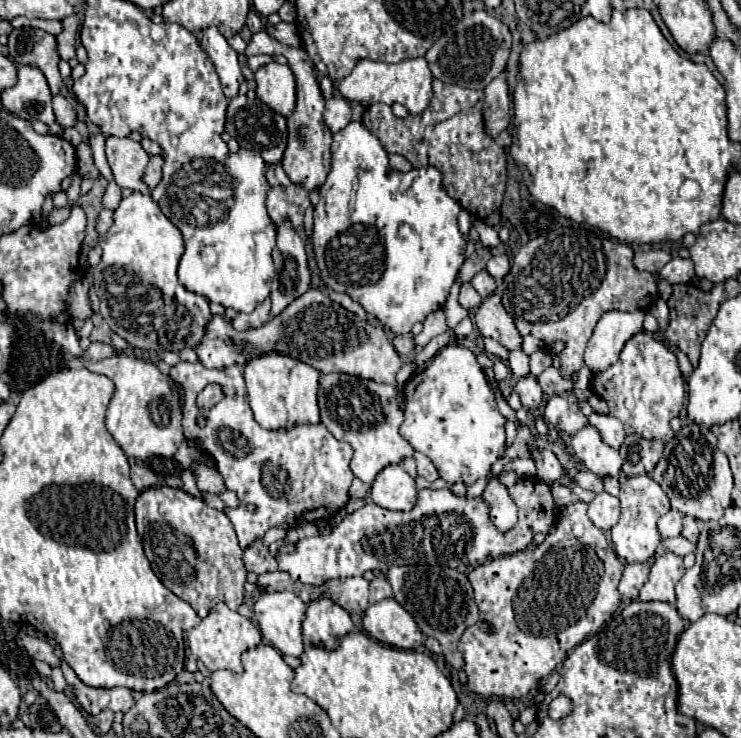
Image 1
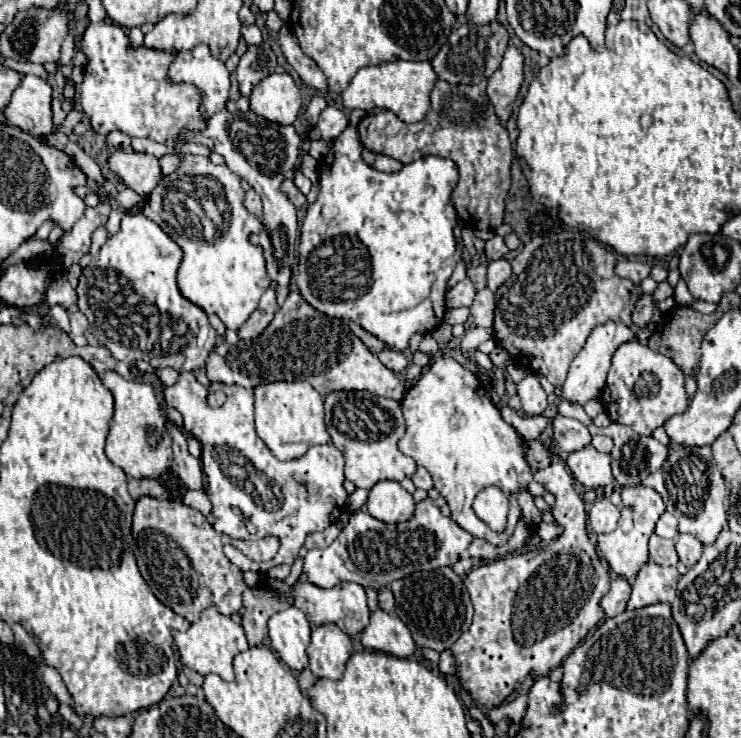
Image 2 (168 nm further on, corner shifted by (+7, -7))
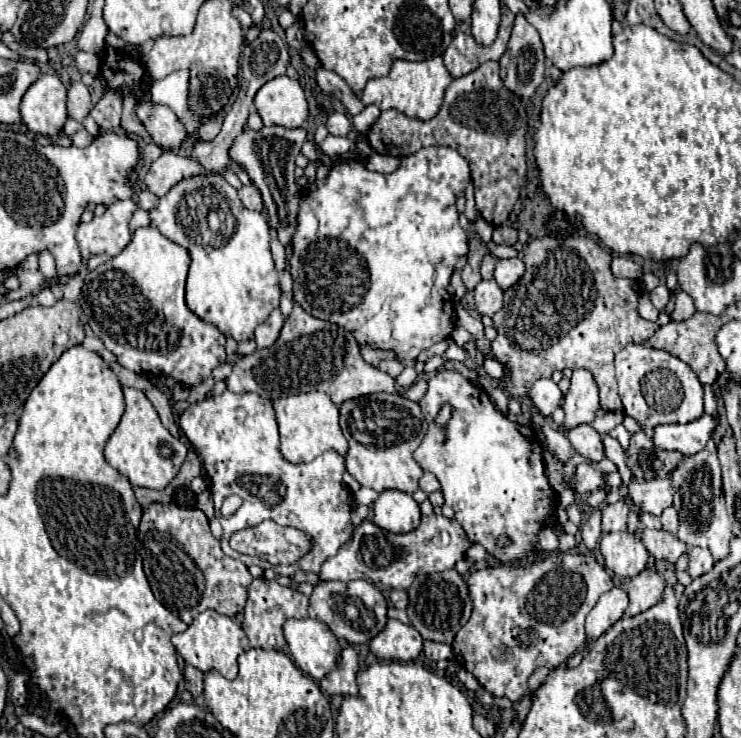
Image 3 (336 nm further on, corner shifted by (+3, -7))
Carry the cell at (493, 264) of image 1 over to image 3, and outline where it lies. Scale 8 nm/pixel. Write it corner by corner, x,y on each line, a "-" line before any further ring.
519,257
501,259
497,263
497,267
495,267
495,281
505,291
505,289
509,289
511,285
515,285
519,281
523,271
525,271
525,265
523,265
523,261

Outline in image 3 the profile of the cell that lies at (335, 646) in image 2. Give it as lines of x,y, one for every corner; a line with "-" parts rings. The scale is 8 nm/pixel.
345,645
337,667
319,681
319,687
329,695
357,695
355,673
359,669
357,651
351,645

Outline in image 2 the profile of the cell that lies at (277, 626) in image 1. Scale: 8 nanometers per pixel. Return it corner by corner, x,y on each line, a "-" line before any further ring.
297,607
275,613
269,619
269,639
279,657
293,669
303,671
309,665
307,647
311,641
311,623

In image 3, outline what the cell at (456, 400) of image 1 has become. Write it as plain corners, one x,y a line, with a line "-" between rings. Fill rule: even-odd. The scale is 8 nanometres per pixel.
439,369
429,381
427,393
419,401
419,407
423,409
423,415
427,417
427,433
415,451
415,461
421,465
423,471
431,471
439,483
441,491
445,495
445,505
451,505
455,511
455,519
461,523
465,529
467,537
473,543
481,543
487,553
497,557
499,561
519,561
529,557
533,553
535,545
535,535
543,527
555,525
555,499
557,493
551,489
547,477
545,477
545,467
543,467
543,451
541,443
535,439
529,439
519,423
509,421
489,399
487,391
475,385
471,379
463,377
455,369
-
443,405
451,405
453,415
445,427
437,425
437,415
-
499,535
511,537
509,547
495,547
495,539

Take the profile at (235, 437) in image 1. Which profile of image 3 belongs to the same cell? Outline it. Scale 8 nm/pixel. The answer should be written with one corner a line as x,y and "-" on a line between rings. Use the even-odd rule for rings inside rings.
223,391
217,397
207,397
199,403
193,403
181,417
179,417
179,427
183,429
185,437
191,441
191,445
195,447
195,451
199,453
205,473
211,481
211,495
215,501
215,517
221,521
223,525
223,537
221,537
221,549
225,555
243,561
247,567
253,565
253,557
237,553
229,547
229,539
233,533
249,529
259,525
265,519
271,519
283,527
295,527
303,533
307,533
307,537
311,537
311,551
307,551
295,565
291,565
291,569
283,569
281,573
293,573
295,569
305,569
305,571
313,571
319,573
321,563
329,557
333,557
339,547
351,537
353,527
349,523
349,515
353,509
353,495
349,493
349,489
345,489
343,485
343,473
345,473
345,459
335,453
335,451
325,451
321,453
317,459
313,459
311,463
301,463
301,465
293,465
289,461
285,461
279,453
279,433
277,433
277,423
275,423
275,411
271,405
271,399
263,399
257,393
231,393
231,391
-
229,495
239,495
243,499
243,505
235,511
233,517
223,517
221,515
221,503
225,497

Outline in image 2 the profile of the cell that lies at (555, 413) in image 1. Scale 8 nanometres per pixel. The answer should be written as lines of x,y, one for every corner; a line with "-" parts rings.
555,415
553,417
553,439
555,439
555,447
559,451
573,453
591,443
591,433
577,419

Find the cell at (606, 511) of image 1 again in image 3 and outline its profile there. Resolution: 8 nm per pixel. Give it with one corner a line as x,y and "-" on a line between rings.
617,501
611,505
601,507
601,531
611,533
611,531
623,531
627,529
627,505
625,501

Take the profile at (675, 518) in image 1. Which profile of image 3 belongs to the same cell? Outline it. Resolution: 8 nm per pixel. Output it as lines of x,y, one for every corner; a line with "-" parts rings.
667,507
667,509
663,511
663,515
661,515
661,525
663,525
665,531
671,531
673,535
677,533
677,529
679,529
679,517
677,517
677,511
675,511
673,507

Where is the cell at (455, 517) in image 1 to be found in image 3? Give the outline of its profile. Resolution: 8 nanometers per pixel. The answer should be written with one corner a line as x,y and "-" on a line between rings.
423,515
421,525
409,533
391,533
377,527
371,521
363,521
355,527
353,537
339,547
339,553
327,559
321,565
319,579
321,581
353,581
363,579
371,581
379,591
391,589
409,589
415,575
445,571
455,567
455,563
465,557
467,549
473,543
467,539
463,527
455,519
447,519
443,515

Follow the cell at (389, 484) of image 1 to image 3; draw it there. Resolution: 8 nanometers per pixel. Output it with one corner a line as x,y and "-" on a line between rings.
385,489
379,493
377,501
373,503
373,513
375,525
393,533
413,531
421,519
419,503
409,493
397,489

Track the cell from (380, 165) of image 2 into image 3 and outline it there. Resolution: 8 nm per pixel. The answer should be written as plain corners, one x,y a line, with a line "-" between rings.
371,153
371,157
367,157
365,165
367,165
367,169
377,171
377,173
393,173
399,167
399,159
391,157
391,155

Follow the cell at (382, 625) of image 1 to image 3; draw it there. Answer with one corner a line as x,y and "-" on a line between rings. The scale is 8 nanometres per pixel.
389,619
383,633
373,637
369,649
379,659
413,661
423,649
423,639
413,625
405,625
397,619

